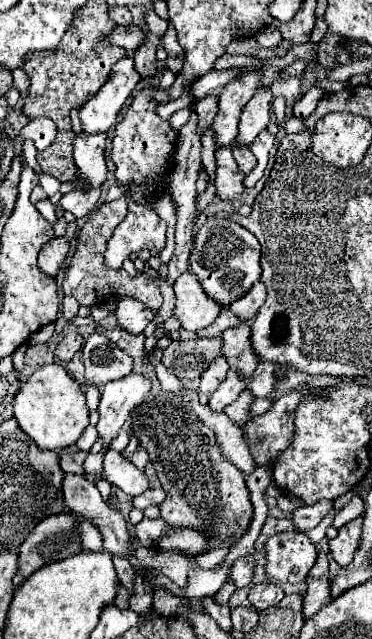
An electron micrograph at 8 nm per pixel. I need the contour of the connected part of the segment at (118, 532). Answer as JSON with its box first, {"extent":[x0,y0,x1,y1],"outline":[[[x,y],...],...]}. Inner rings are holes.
{"extent":[64,473,136,559],"outline":[[[66,473],[64,475],[64,503],[68,505],[70,511],[74,511],[76,515],[96,523],[104,535],[104,549],[110,553],[110,555],[118,555],[118,557],[124,557],[128,559],[130,555],[136,553],[136,549],[132,547],[132,535],[130,531],[126,529],[126,521],[122,517],[122,513],[116,513],[114,509],[110,509],[104,501],[102,501],[102,495],[100,491],[96,489],[94,483],[90,483],[84,475],[74,475],[74,473]]]}

